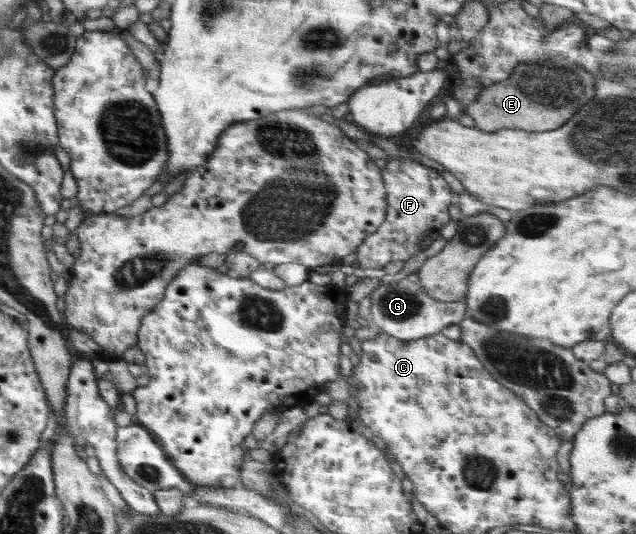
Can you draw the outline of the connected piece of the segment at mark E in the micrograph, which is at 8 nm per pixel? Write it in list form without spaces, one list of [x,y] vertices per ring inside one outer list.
[[[573,55],[522,62],[508,79],[483,89],[475,101],[464,106],[464,113],[473,119],[476,129],[486,133],[503,129],[536,133],[556,130],[570,120],[578,108],[594,98],[594,76],[576,64]]]

